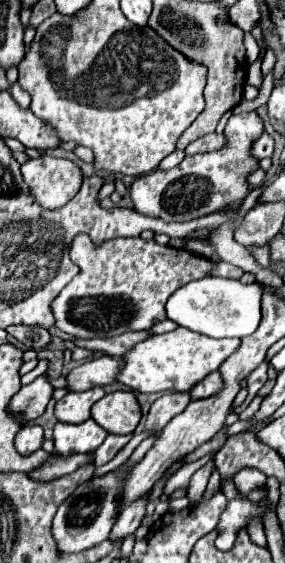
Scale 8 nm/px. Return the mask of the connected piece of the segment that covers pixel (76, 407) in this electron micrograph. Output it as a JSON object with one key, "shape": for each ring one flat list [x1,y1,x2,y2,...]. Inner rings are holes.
{"shape":[[94,386,86,392,68,392,62,400,56,402,56,418,66,424,80,424,90,418,90,408,104,396,100,386]]}

